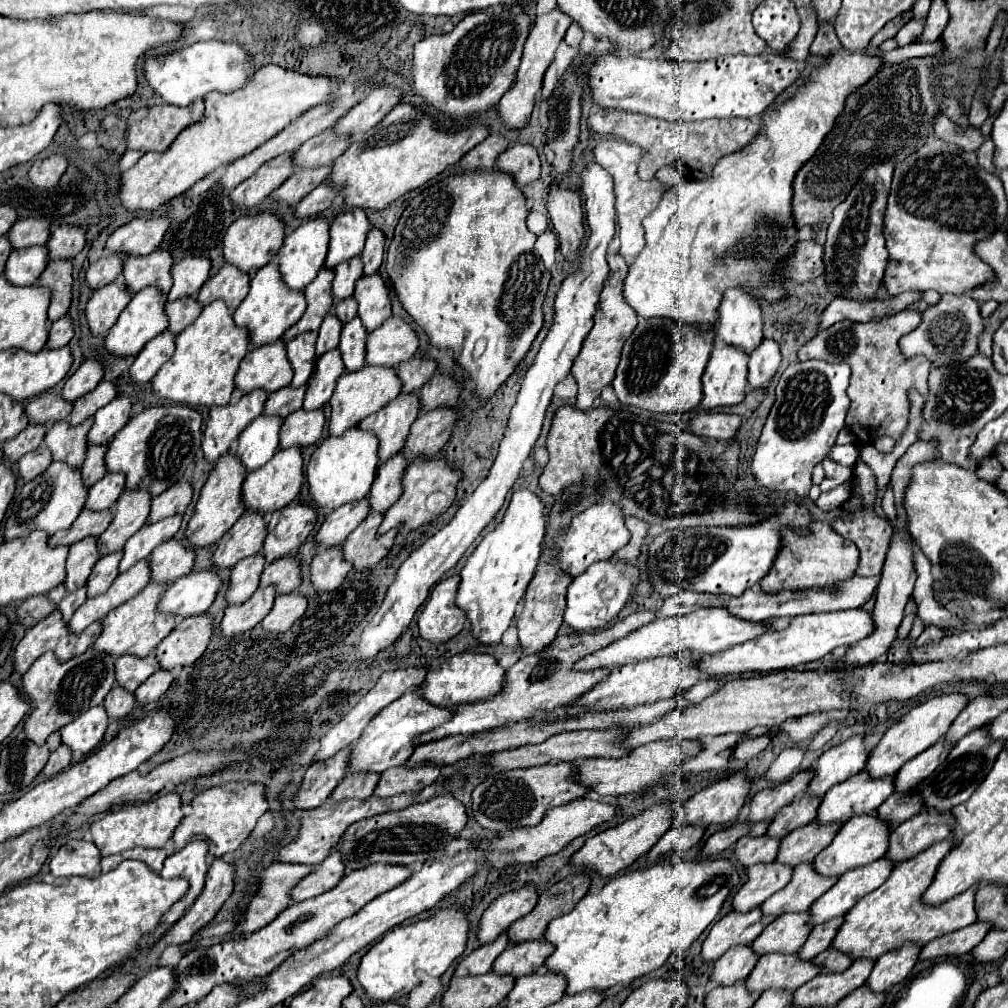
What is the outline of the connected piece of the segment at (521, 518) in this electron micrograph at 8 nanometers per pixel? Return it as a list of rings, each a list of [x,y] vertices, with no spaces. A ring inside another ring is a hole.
[[[529,489],[513,491],[501,523],[497,523],[495,529],[481,539],[481,543],[461,569],[457,605],[467,611],[473,635],[481,643],[497,645],[501,641],[501,635],[509,627],[515,607],[533,577],[537,559],[541,555],[543,537],[545,537],[543,501]]]

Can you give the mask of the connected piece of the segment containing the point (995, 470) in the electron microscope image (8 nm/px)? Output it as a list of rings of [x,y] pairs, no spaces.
[[[992,455],[983,460],[983,463],[977,467],[975,473],[977,473],[981,479],[991,481],[991,483],[995,485],[997,479],[1001,477],[1001,473],[1003,473],[1003,465],[1001,465],[996,456]]]

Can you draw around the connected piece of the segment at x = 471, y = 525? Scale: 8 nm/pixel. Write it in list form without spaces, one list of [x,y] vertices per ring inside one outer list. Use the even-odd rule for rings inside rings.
[[[585,165],[581,175],[581,195],[585,197],[585,213],[587,213],[587,227],[589,227],[589,241],[581,253],[579,259],[579,267],[577,271],[567,277],[557,293],[557,301],[555,301],[555,319],[553,325],[531,365],[531,369],[527,371],[517,401],[511,409],[509,415],[509,423],[507,423],[507,431],[499,443],[499,453],[497,459],[493,463],[493,467],[489,469],[489,475],[479,483],[479,487],[467,497],[467,501],[459,507],[459,511],[455,513],[455,517],[451,519],[451,523],[447,523],[443,529],[439,529],[431,539],[427,539],[419,549],[415,549],[399,567],[395,581],[391,583],[385,601],[381,603],[379,611],[375,613],[375,617],[369,621],[369,625],[365,627],[359,643],[355,645],[355,659],[371,659],[375,657],[381,649],[393,645],[397,641],[397,637],[409,627],[415,611],[423,605],[423,601],[427,599],[429,591],[433,589],[433,585],[437,585],[437,581],[451,569],[455,567],[455,563],[463,557],[463,553],[467,551],[467,547],[477,539],[477,535],[481,533],[481,529],[495,517],[495,513],[503,507],[505,497],[509,493],[509,489],[513,487],[513,483],[519,477],[519,471],[523,469],[525,459],[529,457],[541,427],[543,427],[543,417],[545,411],[551,403],[555,385],[561,383],[573,367],[573,361],[577,359],[581,345],[587,337],[587,333],[591,331],[593,325],[593,313],[597,309],[597,301],[599,301],[599,291],[603,287],[603,281],[609,273],[607,267],[607,247],[609,241],[615,235],[615,217],[617,217],[617,209],[615,209],[615,193],[613,193],[613,177],[599,165]]]

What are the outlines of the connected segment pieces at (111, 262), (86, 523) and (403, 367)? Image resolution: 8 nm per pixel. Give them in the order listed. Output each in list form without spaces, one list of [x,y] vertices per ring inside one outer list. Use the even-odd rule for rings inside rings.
[[[115,253],[115,255],[101,257],[97,263],[89,265],[89,269],[87,269],[87,273],[85,273],[87,285],[89,285],[93,291],[97,291],[97,289],[105,287],[107,283],[113,283],[113,281],[121,275],[121,271],[123,271],[121,259],[123,259],[123,255],[121,255],[121,253]]]
[[[83,509],[67,531],[55,533],[49,539],[49,545],[51,547],[59,547],[59,545],[69,547],[69,545],[73,545],[73,543],[77,543],[85,537],[97,537],[109,527],[109,523],[111,523],[111,509],[97,511],[97,513],[89,511],[89,509]]]
[[[413,357],[411,361],[405,361],[397,367],[397,377],[401,379],[401,393],[413,393],[419,391],[433,375],[435,371],[435,363],[433,361],[425,361],[419,357]]]

